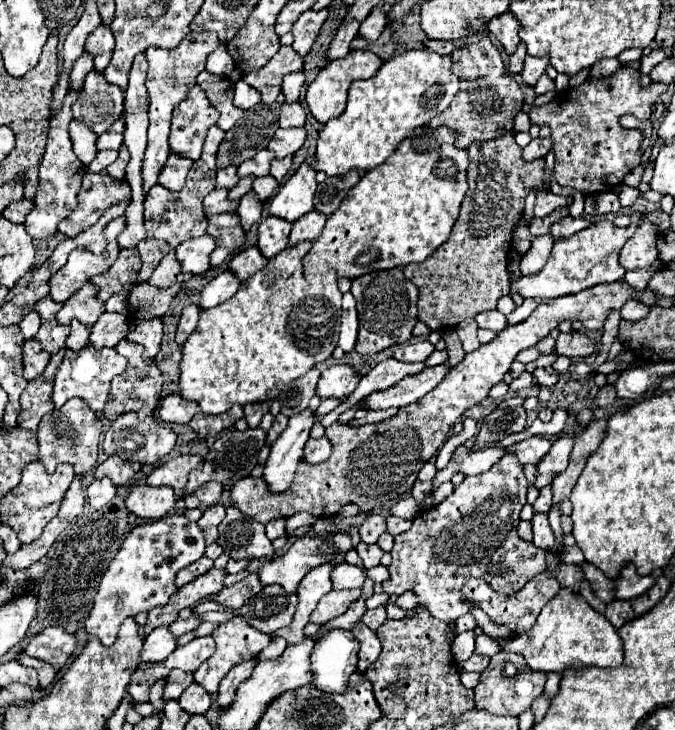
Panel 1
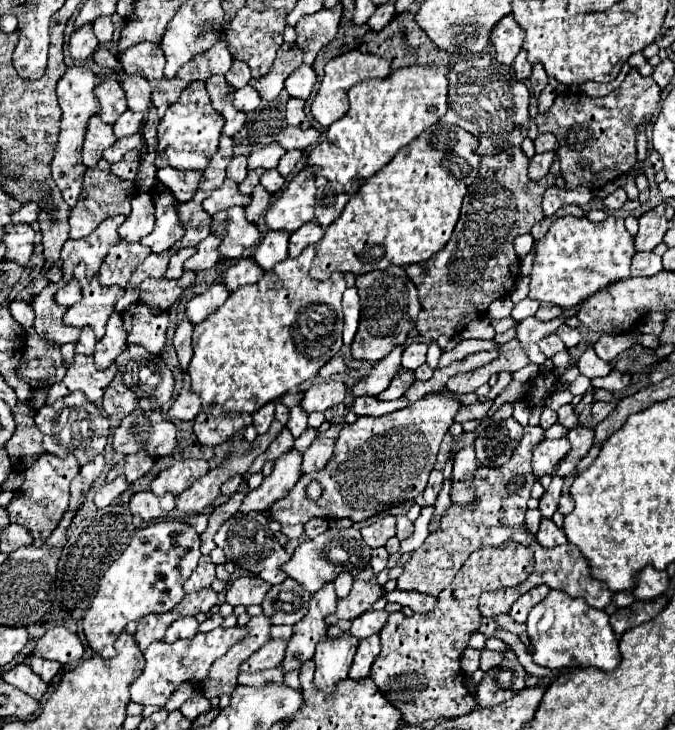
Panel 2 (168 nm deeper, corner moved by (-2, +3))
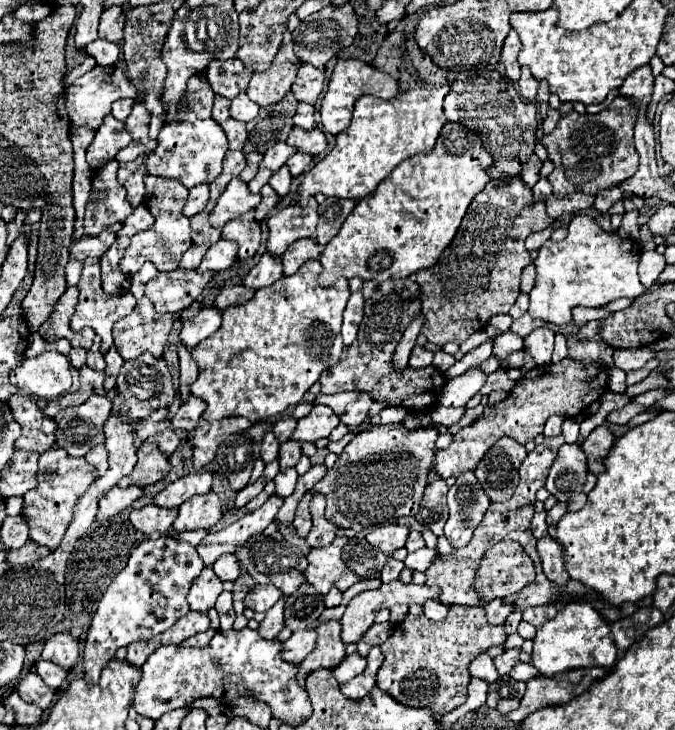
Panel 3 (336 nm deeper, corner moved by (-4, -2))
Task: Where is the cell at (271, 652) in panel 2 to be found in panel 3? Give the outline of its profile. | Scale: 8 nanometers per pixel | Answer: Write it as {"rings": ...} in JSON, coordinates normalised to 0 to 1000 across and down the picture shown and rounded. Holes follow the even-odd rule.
{"rings":[[[452,862],[452,864],[437,864],[425,878],[416,881],[416,900],[425,908],[443,911],[461,892],[467,884],[467,864],[464,862]]]}

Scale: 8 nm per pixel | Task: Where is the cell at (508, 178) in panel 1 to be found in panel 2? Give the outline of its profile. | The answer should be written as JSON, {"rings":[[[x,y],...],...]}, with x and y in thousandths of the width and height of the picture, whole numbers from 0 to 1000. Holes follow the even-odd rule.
{"rings":[[[772,203],[716,214],[710,241],[686,274],[683,296],[668,329],[633,359],[600,367],[603,378],[621,397],[624,427],[615,449],[633,466],[647,466],[650,460],[671,463],[683,458],[698,438],[721,430],[730,411],[748,408],[760,397],[772,378],[760,329],[787,318],[790,307],[807,296],[801,288],[801,268],[822,252],[819,238],[799,249],[784,247],[781,230],[784,219]]]}

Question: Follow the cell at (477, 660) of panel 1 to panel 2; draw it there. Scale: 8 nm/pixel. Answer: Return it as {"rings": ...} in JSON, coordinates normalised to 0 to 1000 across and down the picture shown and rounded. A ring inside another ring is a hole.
{"rings":[[[713,890],[713,918],[727,918],[733,912],[739,912],[748,904],[748,899],[742,893],[730,893],[730,890]]]}

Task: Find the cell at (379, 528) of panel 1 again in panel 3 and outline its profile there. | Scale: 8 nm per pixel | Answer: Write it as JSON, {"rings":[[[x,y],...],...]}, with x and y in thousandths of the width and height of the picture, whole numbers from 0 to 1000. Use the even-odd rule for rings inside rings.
{"rings":[[[570,719],[556,725],[553,730],[547,730],[541,738],[561,755],[567,755],[570,760],[579,760],[585,752],[594,752],[603,741],[606,733],[606,722],[600,719]]]}

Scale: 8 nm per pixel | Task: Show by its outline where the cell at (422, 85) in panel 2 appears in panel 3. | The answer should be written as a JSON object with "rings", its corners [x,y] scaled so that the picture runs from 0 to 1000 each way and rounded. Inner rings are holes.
{"rings":[[[653,116],[653,119],[618,119],[618,122],[603,122],[603,125],[591,125],[585,136],[553,136],[553,133],[535,133],[526,141],[523,149],[523,163],[520,163],[520,174],[511,177],[508,182],[499,185],[496,190],[496,201],[490,204],[490,210],[479,218],[473,218],[455,237],[452,245],[446,248],[446,278],[467,267],[467,264],[479,264],[484,270],[517,270],[517,273],[538,273],[541,267],[547,267],[550,262],[559,259],[559,253],[579,240],[579,234],[603,215],[618,212],[624,207],[639,207],[653,174],[659,171],[659,158],[656,158],[656,136],[665,127],[665,116]]]}

